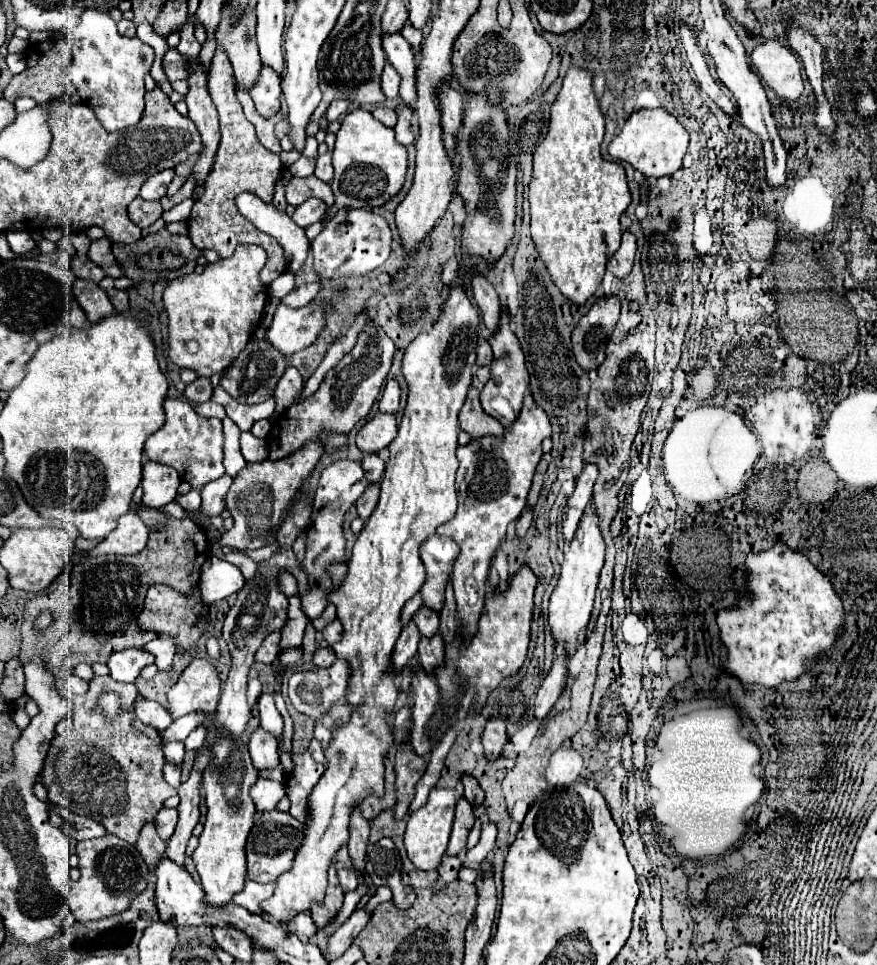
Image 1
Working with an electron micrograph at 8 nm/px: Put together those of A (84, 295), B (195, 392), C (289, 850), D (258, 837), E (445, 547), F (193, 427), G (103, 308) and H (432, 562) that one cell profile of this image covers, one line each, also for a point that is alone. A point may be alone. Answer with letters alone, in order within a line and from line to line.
A G
B
C D
E H
F

